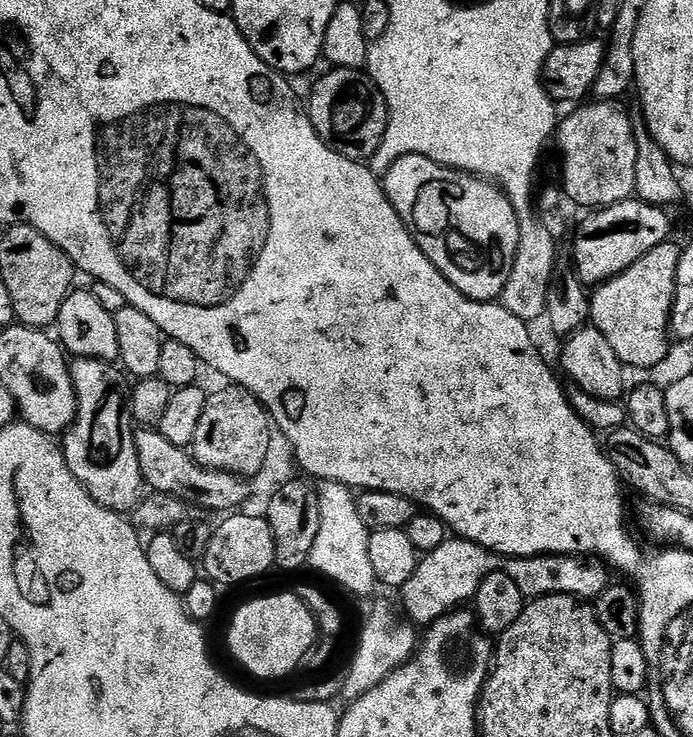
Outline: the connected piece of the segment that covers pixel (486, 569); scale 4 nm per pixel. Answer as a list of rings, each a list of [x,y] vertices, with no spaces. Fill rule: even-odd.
[[[449,538],[442,542],[442,546],[438,546],[438,550],[425,552],[417,559],[414,574],[410,574],[404,587],[399,589],[398,596],[404,603],[403,615],[416,626],[433,624],[447,612],[457,611],[461,606],[467,605],[464,604],[467,600],[468,603],[475,601],[482,578],[486,578],[486,574],[491,572],[510,574],[525,598],[575,596],[585,602],[592,602],[610,584],[609,569],[595,558],[550,555],[509,558],[487,552],[485,548],[469,540]]]

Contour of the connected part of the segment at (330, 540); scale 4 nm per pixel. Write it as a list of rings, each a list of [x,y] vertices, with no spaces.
[[[323,481],[318,488],[318,538],[314,538],[311,567],[317,568],[328,580],[356,596],[368,596],[378,588],[374,566],[370,562],[370,535],[366,522],[358,514],[353,489],[338,482]]]

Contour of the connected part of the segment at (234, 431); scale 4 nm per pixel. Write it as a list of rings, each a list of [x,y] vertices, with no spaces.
[[[233,383],[224,387],[228,388],[220,388],[209,395],[202,410],[202,419],[198,421],[194,442],[190,446],[190,455],[203,468],[232,472],[245,478],[256,477],[265,461],[272,417],[264,409],[262,401],[250,394],[250,390]]]

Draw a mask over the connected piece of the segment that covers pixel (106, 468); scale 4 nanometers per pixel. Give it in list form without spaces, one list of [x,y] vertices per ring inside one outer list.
[[[76,358],[70,371],[76,391],[76,420],[62,436],[62,451],[70,474],[102,506],[128,514],[139,504],[146,492],[144,475],[138,466],[136,432],[128,410],[129,385],[115,363],[94,358]]]

